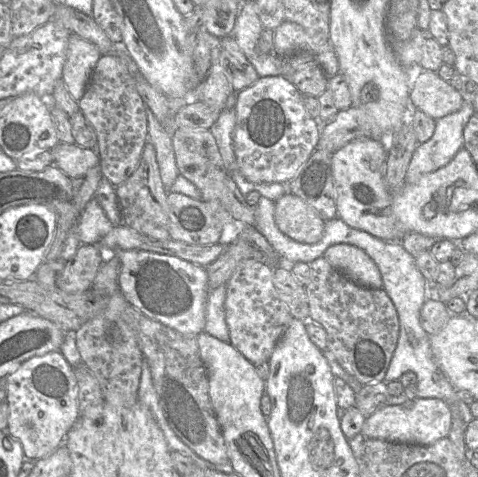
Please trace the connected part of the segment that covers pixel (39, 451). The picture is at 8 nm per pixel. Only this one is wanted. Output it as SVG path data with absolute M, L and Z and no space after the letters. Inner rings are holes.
M60 350L31 357L7 376L6 402L9 406L7 432L21 443L25 457L43 458L65 443L67 432L79 417L74 368Z

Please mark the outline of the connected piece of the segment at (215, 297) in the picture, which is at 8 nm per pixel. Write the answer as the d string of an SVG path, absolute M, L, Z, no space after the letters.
M226 284L211 289L206 304L204 332L223 342L229 342L229 329L225 318Z

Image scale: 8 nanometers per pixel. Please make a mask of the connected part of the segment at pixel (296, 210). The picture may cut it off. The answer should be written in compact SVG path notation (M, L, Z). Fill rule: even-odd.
M289 192L276 200L274 218L282 233L301 243L316 243L324 234L326 222L317 211Z

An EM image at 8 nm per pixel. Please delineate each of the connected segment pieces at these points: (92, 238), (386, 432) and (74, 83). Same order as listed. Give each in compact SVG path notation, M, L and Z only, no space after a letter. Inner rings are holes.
M93 197L80 214L75 230L81 243L99 244L113 226L96 197Z
M439 398L409 399L403 404L388 405L368 416L361 434L369 439L382 439L418 445L429 445L447 437L452 424L452 410L449 404Z
M71 34L62 80L76 101L82 97L100 56L101 53L93 43L81 36Z

